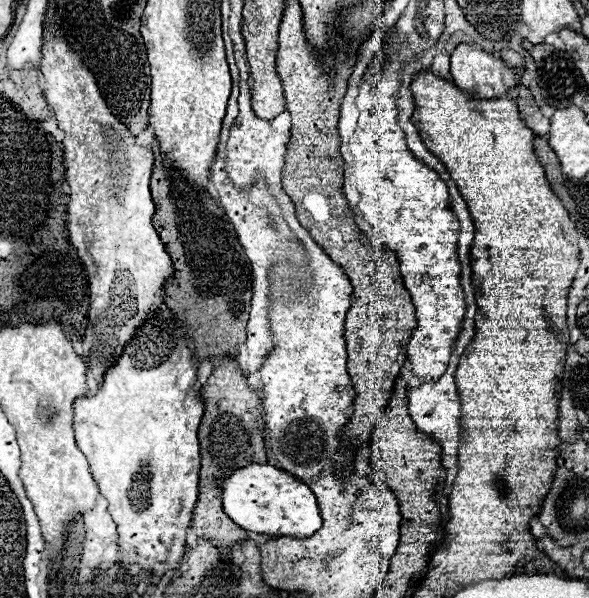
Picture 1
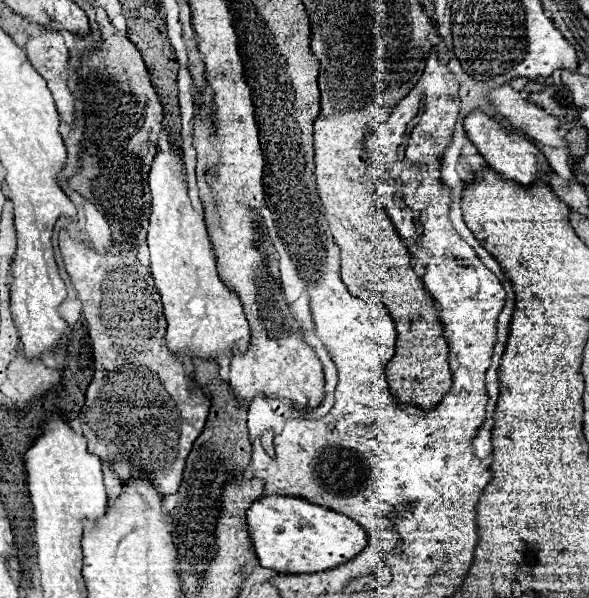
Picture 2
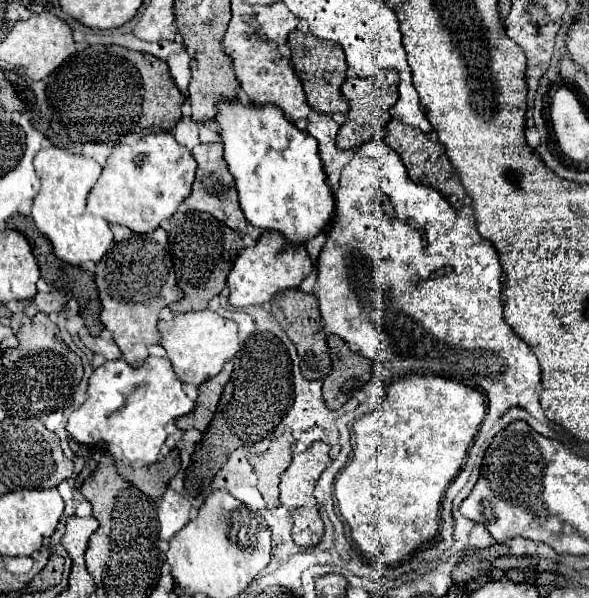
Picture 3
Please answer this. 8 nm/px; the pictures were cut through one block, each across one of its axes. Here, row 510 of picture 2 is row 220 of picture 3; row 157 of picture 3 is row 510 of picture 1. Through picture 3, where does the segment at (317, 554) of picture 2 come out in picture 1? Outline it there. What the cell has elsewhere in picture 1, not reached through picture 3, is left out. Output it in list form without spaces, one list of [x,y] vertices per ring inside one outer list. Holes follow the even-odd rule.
[[[248,464],[224,478],[222,486],[224,512],[244,530],[268,536],[304,538],[322,524],[320,510],[312,490],[292,474],[270,464]]]

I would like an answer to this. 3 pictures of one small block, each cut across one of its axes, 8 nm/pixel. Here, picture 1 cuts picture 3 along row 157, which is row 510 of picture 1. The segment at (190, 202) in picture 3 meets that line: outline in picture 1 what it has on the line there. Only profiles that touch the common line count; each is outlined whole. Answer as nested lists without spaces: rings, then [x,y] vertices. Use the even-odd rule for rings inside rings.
[[[226,356],[210,374],[208,384],[202,388],[202,398],[206,400],[206,410],[200,422],[198,438],[200,438],[200,494],[194,506],[192,526],[196,528],[196,536],[204,536],[208,540],[216,540],[216,546],[224,556],[230,554],[230,546],[234,542],[242,542],[248,538],[248,532],[238,528],[222,510],[220,500],[220,480],[232,472],[226,468],[242,468],[252,462],[266,462],[264,454],[264,420],[262,420],[262,400],[256,390],[246,384],[246,376],[242,374],[238,360],[234,356]]]

